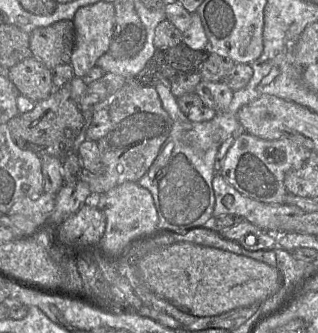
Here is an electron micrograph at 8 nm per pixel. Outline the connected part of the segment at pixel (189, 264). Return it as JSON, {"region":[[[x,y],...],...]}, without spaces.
{"region":[[[177,242],[150,251],[139,260],[139,271],[155,294],[178,309],[200,317],[261,304],[277,293],[282,285],[282,277],[276,267],[190,242]]]}

